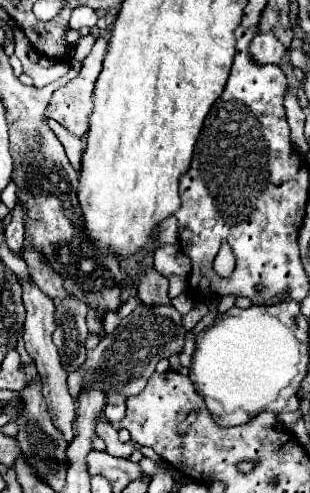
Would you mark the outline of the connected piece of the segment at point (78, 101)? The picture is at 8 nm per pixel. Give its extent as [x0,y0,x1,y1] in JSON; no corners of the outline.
[46,40,106,136]

